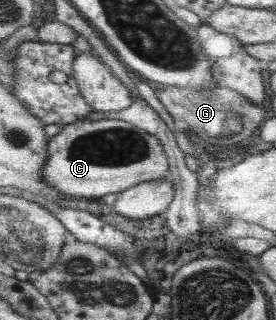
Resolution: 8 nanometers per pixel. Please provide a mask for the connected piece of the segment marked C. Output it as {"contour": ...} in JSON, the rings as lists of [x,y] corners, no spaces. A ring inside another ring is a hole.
{"contour":[[[82,119],[66,124],[58,134],[49,138],[47,148],[48,159],[41,174],[49,186],[59,189],[64,195],[102,197],[108,193],[118,194],[137,183],[162,179],[169,175],[169,163],[158,138],[118,119]]]}

